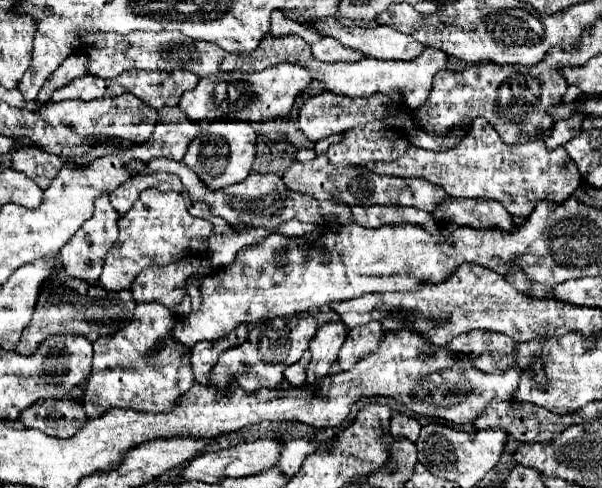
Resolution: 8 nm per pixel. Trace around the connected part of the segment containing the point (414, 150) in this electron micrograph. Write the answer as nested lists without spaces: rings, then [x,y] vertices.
[[[475,118],[465,138],[449,150],[433,152],[409,144],[405,154],[395,162],[367,164],[367,170],[381,176],[425,178],[441,186],[449,196],[493,198],[501,202],[511,216],[519,218],[527,218],[527,214],[531,214],[533,206],[539,200],[551,200],[551,202],[567,200],[583,182],[577,164],[563,146],[551,152],[545,150],[545,144],[541,140],[509,146],[499,138],[495,128],[485,118]]]

